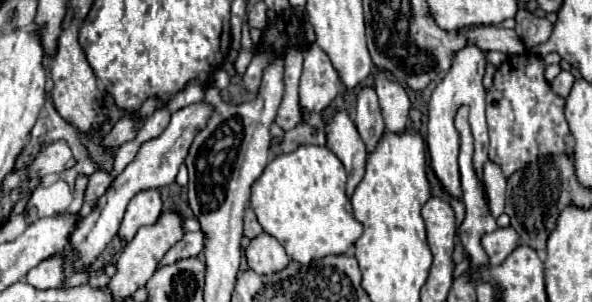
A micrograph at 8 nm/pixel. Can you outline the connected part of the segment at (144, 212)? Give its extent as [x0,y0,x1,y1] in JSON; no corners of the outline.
[119,190,161,242]

